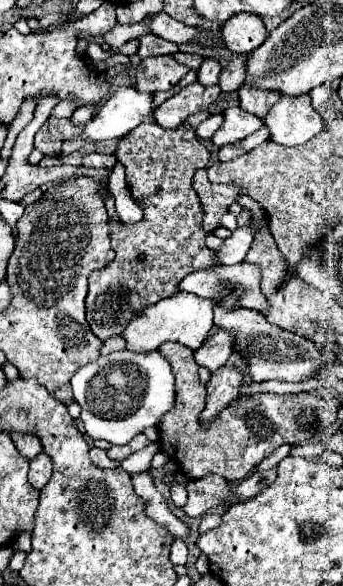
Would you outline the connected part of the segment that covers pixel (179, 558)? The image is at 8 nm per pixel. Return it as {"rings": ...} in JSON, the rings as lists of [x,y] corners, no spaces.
{"rings":[[[174,539],[172,543],[172,551],[170,551],[170,561],[174,565],[186,565],[186,557],[188,557],[188,547],[182,539]]]}

